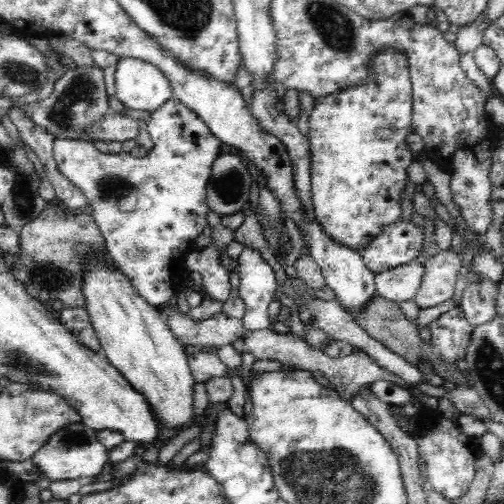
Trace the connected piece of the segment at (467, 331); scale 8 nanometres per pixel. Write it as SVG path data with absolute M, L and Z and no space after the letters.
M461 305L432 320L427 328L431 334L429 341L440 350L443 358L453 364L465 360L473 326L469 324Z

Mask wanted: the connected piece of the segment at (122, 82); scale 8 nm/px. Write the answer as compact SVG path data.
M116 59L115 97L132 110L153 111L173 96L164 71L144 59Z

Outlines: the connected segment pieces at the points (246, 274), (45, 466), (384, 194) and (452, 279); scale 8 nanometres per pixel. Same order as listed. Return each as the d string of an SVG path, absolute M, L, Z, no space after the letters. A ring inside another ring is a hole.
M244 248L241 253L236 267L240 278L236 294L246 305L241 321L248 331L268 330L272 326L268 306L274 300L277 288L274 271L258 254L258 250Z
M85 429L77 434L65 436L63 431L50 438L45 445L42 445L38 452L29 459L41 472L41 478L50 480L53 485L58 481L77 480L78 478L93 477L101 473L102 467L109 459L110 450L97 440L97 432L93 429Z
M393 50L370 58L372 78L368 84L342 90L334 96L314 101L308 119L310 143L311 197L313 211L322 232L337 244L358 251L367 246L388 223L395 222L402 214L402 193L406 188L409 166L416 160L406 138L412 132L411 107L413 88L406 56Z
M448 250L439 251L436 256L424 264L424 274L420 288L413 298L419 308L432 308L454 296L454 284L458 280L461 260L458 255Z

